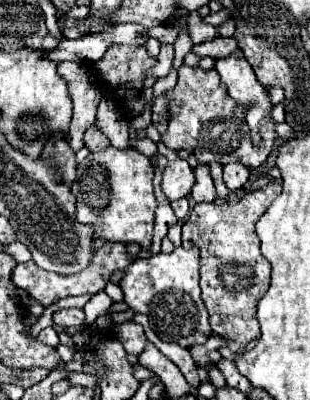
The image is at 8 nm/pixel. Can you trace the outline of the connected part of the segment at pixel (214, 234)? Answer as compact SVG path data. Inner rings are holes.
M274 183L244 195L244 199L236 205L196 203L182 225L182 247L200 249L200 289L210 315L210 327L214 333L240 345L248 345L260 337L256 303L270 285L270 263L260 253L260 241L254 233L254 225L280 191L282 185Z

